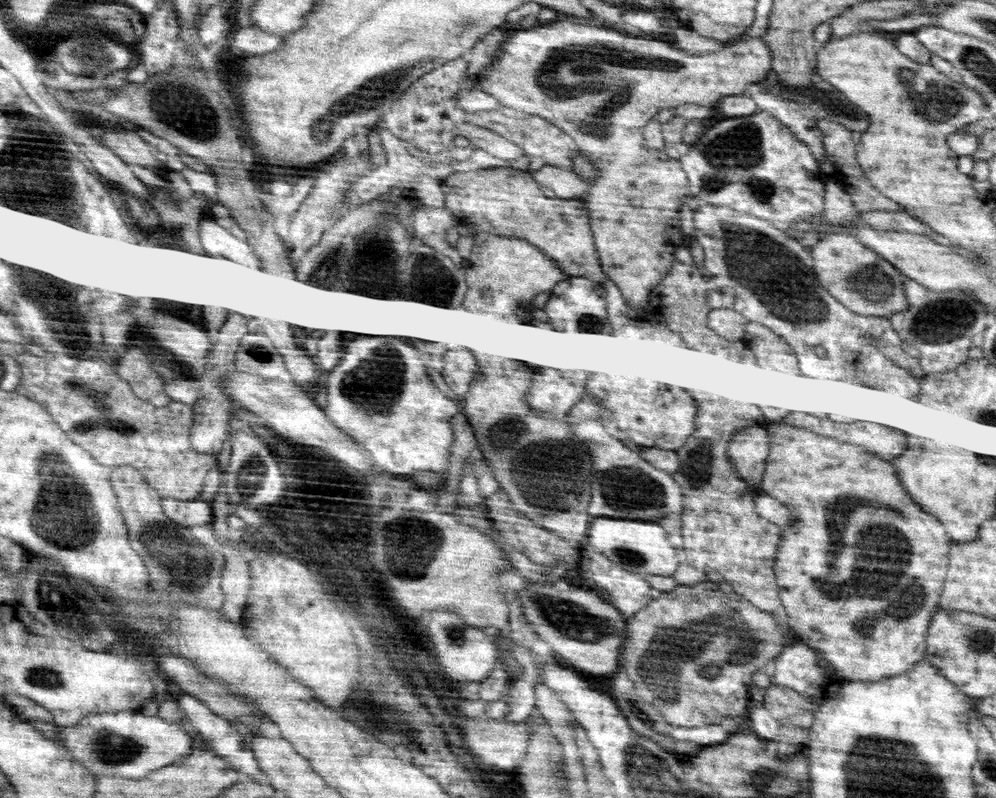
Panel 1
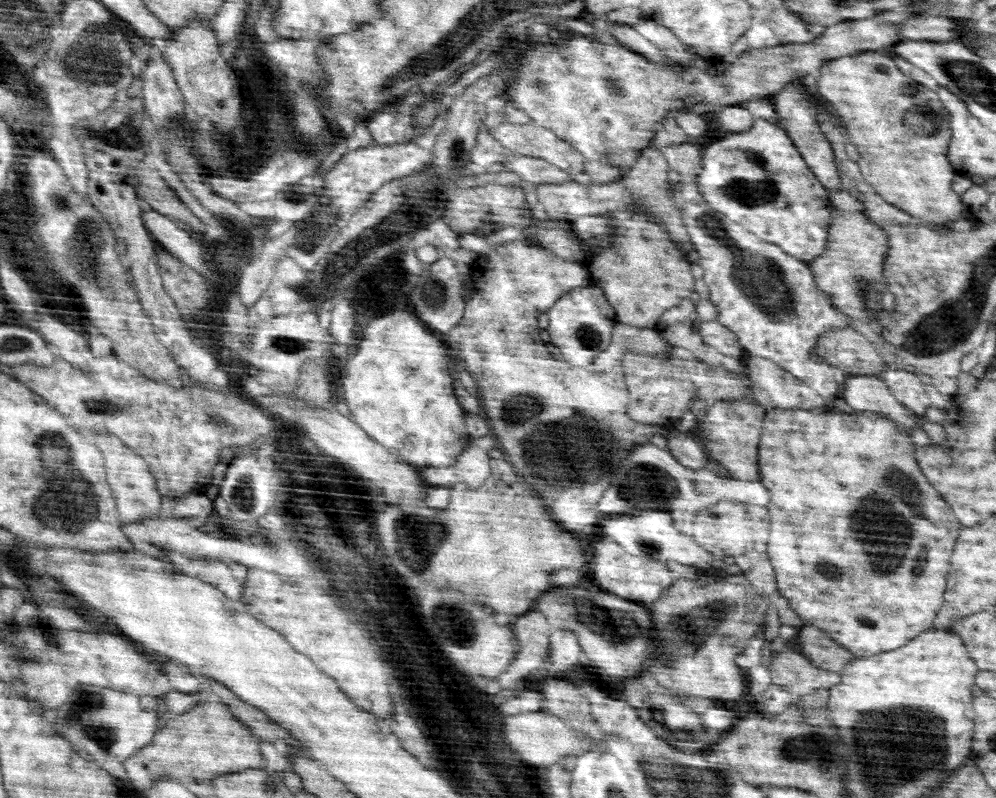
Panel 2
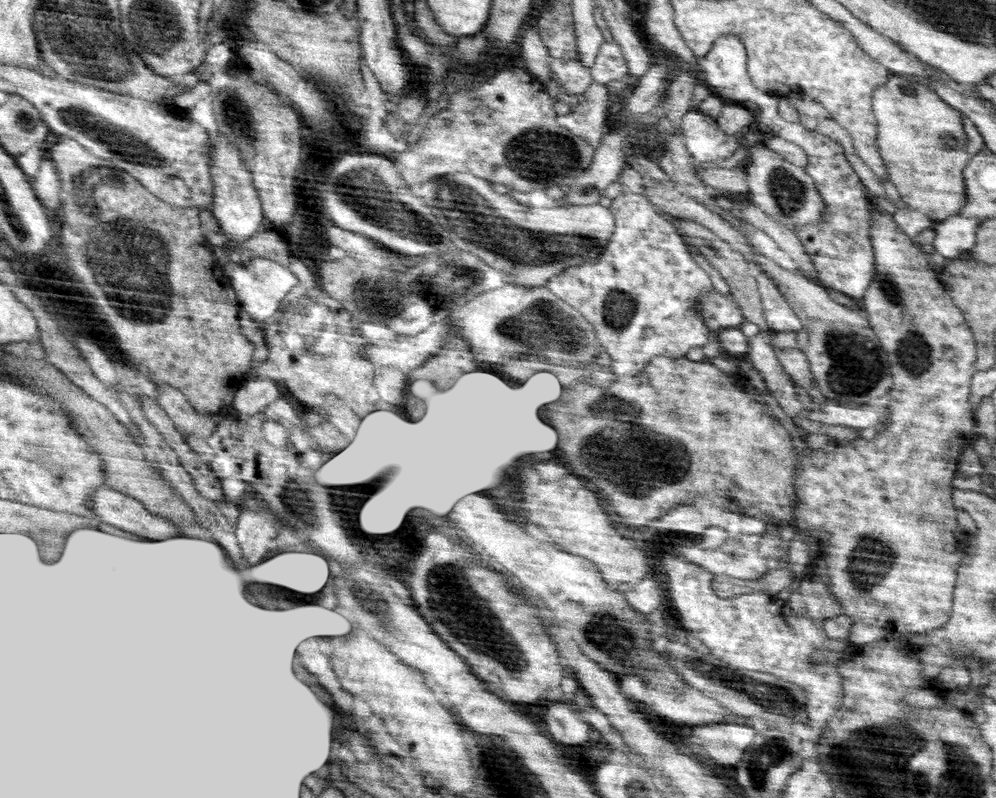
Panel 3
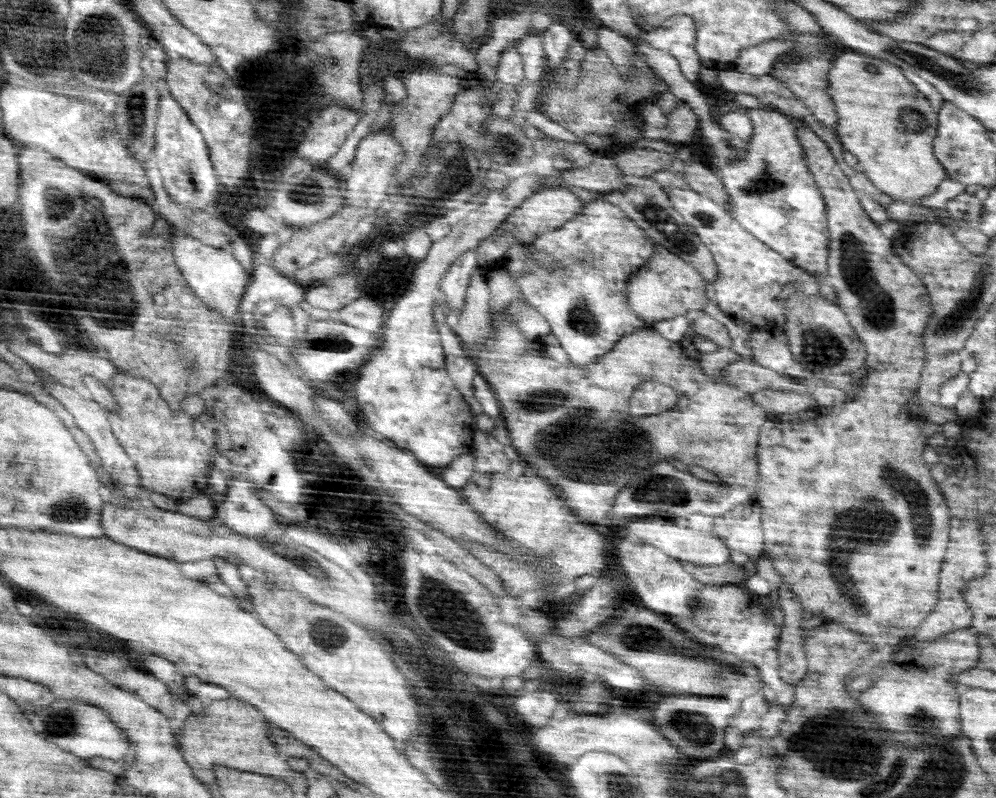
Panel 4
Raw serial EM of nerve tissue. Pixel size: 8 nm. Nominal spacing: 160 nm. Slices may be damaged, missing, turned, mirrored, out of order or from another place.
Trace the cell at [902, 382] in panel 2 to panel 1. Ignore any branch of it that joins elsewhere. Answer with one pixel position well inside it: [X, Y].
[775, 281]

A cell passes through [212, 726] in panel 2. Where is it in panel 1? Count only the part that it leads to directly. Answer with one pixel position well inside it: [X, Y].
[173, 797]

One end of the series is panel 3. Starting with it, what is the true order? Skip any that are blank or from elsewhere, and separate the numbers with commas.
3, 4, 2, 1

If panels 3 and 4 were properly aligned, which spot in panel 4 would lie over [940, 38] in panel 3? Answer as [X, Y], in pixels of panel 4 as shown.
[895, 12]

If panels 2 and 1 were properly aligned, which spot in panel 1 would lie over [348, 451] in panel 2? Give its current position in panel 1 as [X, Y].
[347, 454]

